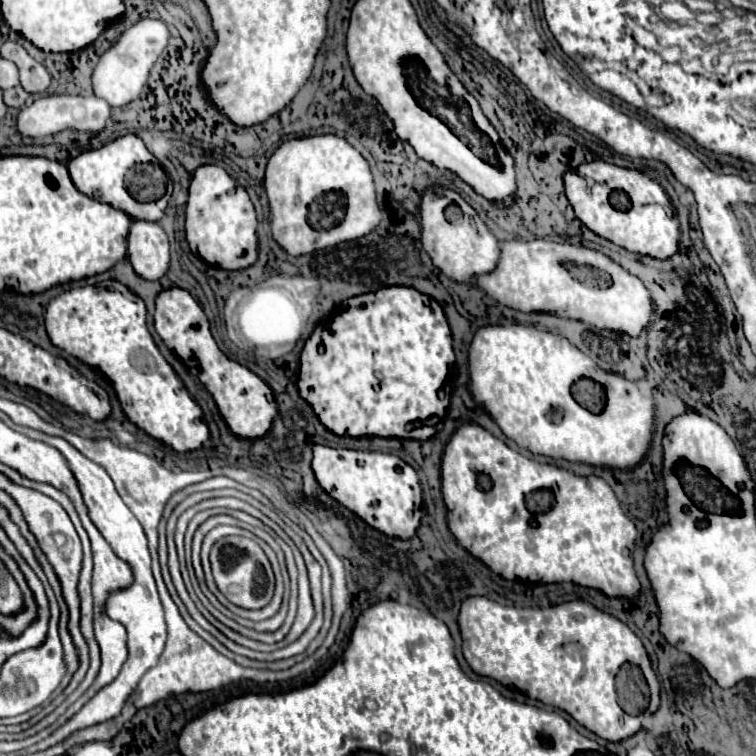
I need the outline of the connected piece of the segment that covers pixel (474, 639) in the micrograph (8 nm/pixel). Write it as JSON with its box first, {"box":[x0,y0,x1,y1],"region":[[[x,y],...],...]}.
{"box":[458,597,660,743],"region":[[[468,597],[460,607],[458,625],[460,625],[460,633],[464,641],[462,643],[464,659],[468,661],[470,669],[476,675],[490,677],[506,687],[514,687],[518,691],[528,693],[530,699],[538,699],[546,705],[566,711],[582,727],[586,727],[588,731],[596,733],[598,737],[606,741],[620,743],[642,729],[642,721],[638,717],[626,715],[616,703],[614,677],[620,665],[636,663],[642,670],[650,687],[650,707],[647,711],[654,713],[660,705],[660,683],[638,635],[626,623],[598,611],[594,605],[588,605],[584,601],[570,601],[570,603],[562,603],[562,605],[545,609],[543,607],[504,606],[486,597]]]}

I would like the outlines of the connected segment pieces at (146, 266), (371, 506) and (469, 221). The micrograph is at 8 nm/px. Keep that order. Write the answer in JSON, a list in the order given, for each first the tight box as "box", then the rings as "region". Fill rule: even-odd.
[{"box":[128,221,170,281],"region":[[[134,221],[128,233],[128,259],[140,277],[148,281],[164,277],[170,267],[170,245],[164,229],[152,221]]]},{"box":[312,445,422,539],"region":[[[314,445],[312,469],[322,489],[338,503],[354,511],[358,517],[362,517],[366,523],[370,523],[370,527],[398,539],[410,539],[416,533],[422,519],[422,485],[416,471],[400,457],[380,451],[354,451],[354,449],[334,449],[324,445]]]},{"box":[420,189,500,283],"region":[[[428,189],[422,197],[420,211],[422,211],[422,245],[426,253],[432,257],[434,267],[438,267],[446,277],[450,277],[456,283],[472,283],[474,277],[492,273],[496,269],[500,259],[500,247],[496,237],[476,215],[476,211],[466,207],[466,201],[456,191]],[[450,203],[458,203],[458,207],[462,207],[462,213],[464,213],[462,223],[454,225],[446,221],[444,211]]]}]

